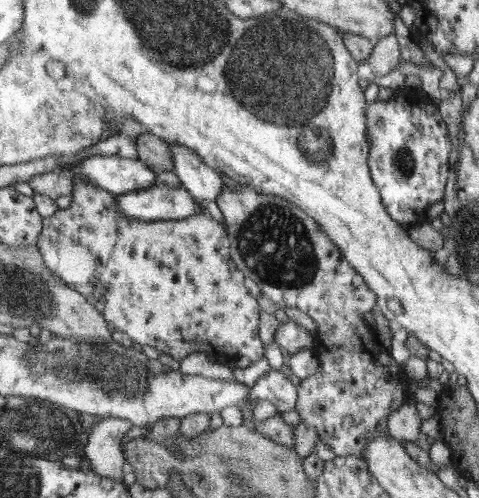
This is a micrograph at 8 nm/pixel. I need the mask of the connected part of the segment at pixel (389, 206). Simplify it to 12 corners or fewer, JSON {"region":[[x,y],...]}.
{"region":[[406,92],[369,104],[367,164],[407,229],[443,200],[452,145]]}

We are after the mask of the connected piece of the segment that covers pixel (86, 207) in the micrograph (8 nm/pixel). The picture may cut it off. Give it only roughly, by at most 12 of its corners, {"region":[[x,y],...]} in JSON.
{"region":[[71,174],[36,246],[110,327],[182,363],[266,356],[206,212],[129,222]]}

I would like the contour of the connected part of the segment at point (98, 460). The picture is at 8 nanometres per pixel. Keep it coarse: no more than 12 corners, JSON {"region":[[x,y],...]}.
{"region":[[104,417],[82,457],[98,476],[122,480],[122,437],[132,422]]}

